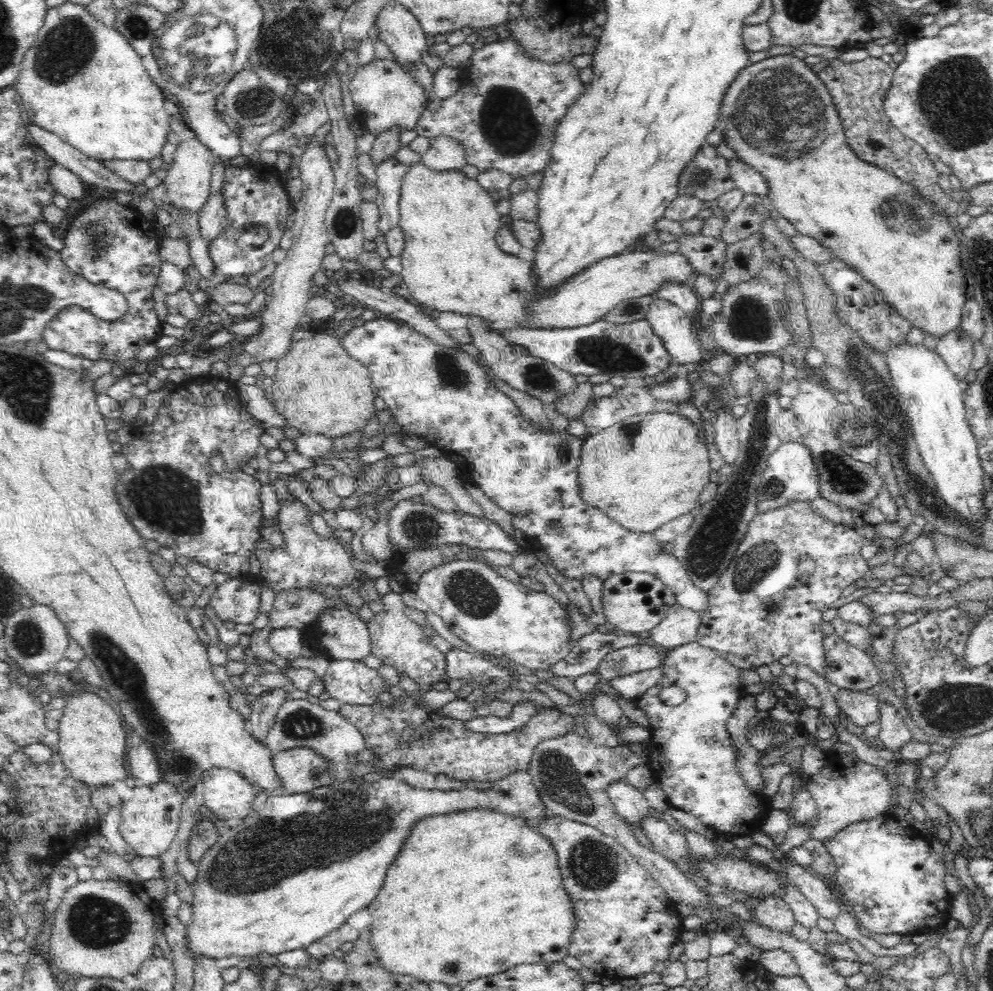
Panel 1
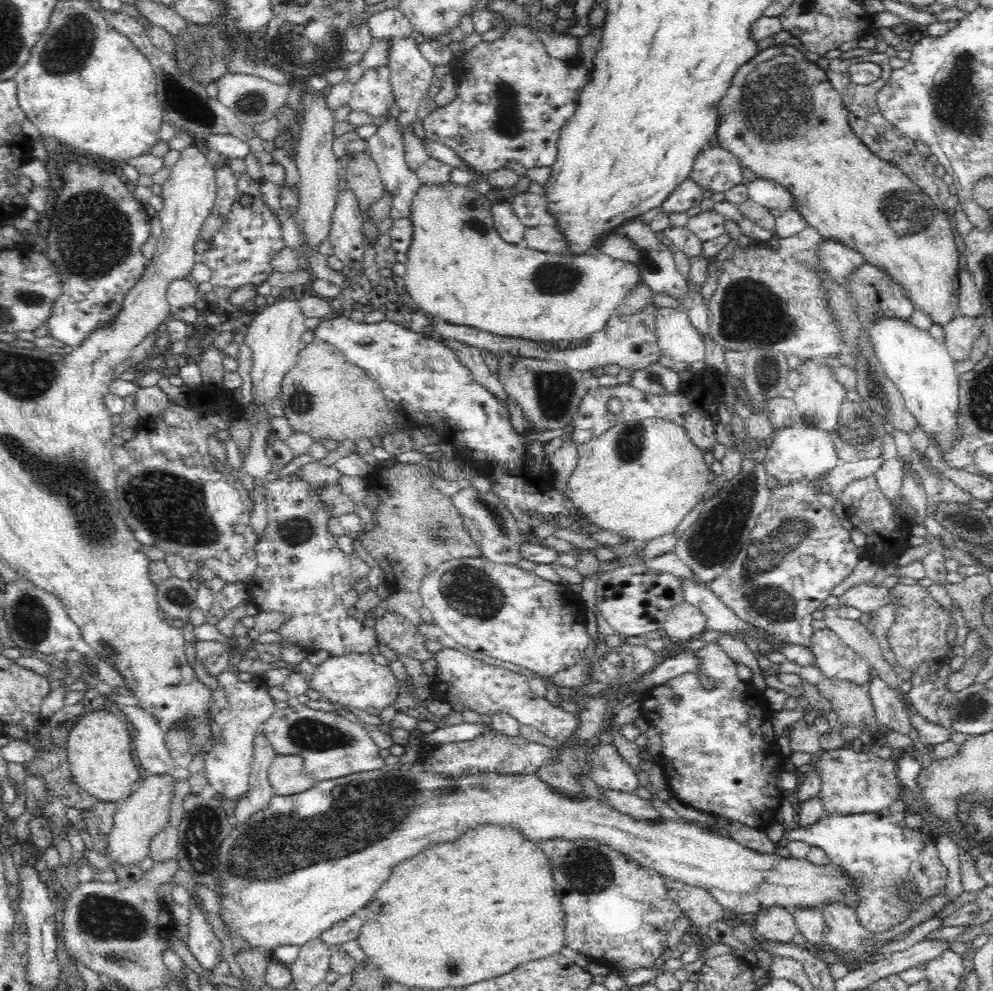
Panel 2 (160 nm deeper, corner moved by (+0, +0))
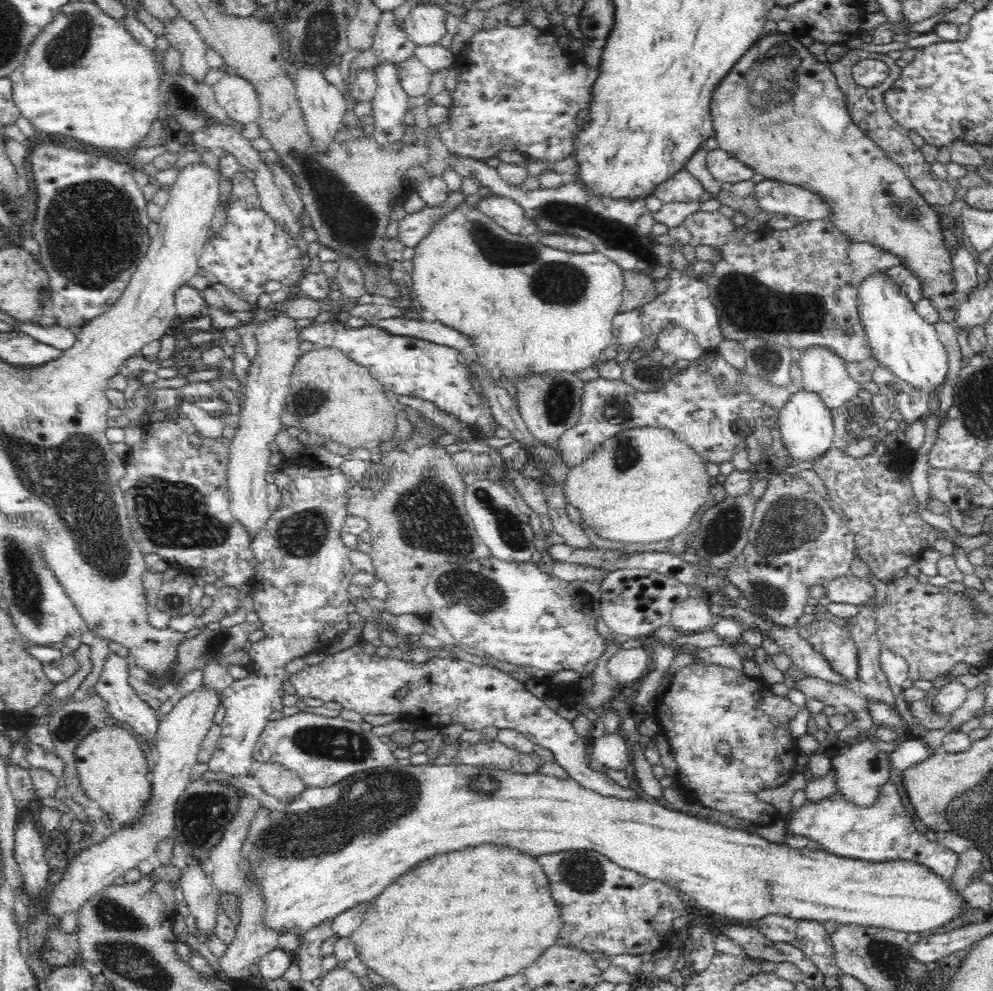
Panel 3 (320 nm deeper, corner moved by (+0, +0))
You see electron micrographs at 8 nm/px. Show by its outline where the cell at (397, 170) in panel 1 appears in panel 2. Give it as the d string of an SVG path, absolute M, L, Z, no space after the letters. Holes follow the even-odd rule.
M387 119L386 122L377 126L375 135L372 135L367 140L367 150L370 151L369 154L372 156L372 159L378 164L385 190L393 197L390 210L390 218L393 221L409 217L414 196L421 188L416 172L410 170L405 162L402 132L403 130L400 127L400 123L398 123L398 119Z

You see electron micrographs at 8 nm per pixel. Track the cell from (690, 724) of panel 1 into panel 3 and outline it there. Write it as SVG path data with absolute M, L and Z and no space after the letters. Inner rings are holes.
M691 664L680 668L673 676L668 691L658 695L652 717L658 720L660 732L668 738L680 770L675 781L684 795L710 810L724 812L759 827L770 826L779 819L778 809L765 803L759 792L784 786L795 774L794 758L800 750L797 739L790 735L790 722L798 712L799 707L794 702L773 694L770 687L759 678L747 677L732 668ZM719 742L728 742L731 752L727 755L717 753L715 748Z

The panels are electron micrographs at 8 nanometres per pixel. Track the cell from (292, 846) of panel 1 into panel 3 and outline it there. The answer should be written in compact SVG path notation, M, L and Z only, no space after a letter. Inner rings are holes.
M396 763L394 766L378 769L370 768L368 771L356 772L345 780L340 780L340 783L328 786L328 788L305 788L294 800L289 800L288 804L290 806L284 812L276 812L276 810L268 810L268 808L260 806L254 815L254 822L250 823L248 834L244 838L244 844L240 848L240 870L246 876L244 882L247 881L248 877L253 878L252 881L260 881L261 894L265 900L264 926L278 931L279 935L282 932L290 932L290 934L296 936L303 935L318 924L340 916L359 902L372 901L388 884L392 884L392 880L396 880L404 872L412 870L422 860L426 860L430 856L436 856L436 854L444 854L444 852L472 848L472 846L478 846L478 844L496 844L500 848L504 848L504 846L506 848L516 848L518 852L524 852L524 854L530 854L530 856L540 856L540 854L552 854L552 852L566 850L595 850L622 868L627 868L649 879L660 880L664 884L676 887L687 898L693 899L698 907L707 909L712 913L721 914L728 917L729 920L733 918L756 922L771 914L778 914L798 921L808 920L822 924L835 922L837 926L844 924L859 925L886 928L898 932L919 933L934 932L938 928L945 927L953 919L964 914L964 911L969 907L961 893L952 891L950 881L942 879L928 867L912 860L869 863L860 859L833 855L825 850L814 850L807 847L797 849L786 842L777 844L760 835L748 833L748 831L728 828L720 823L678 812L662 802L602 796L580 786L573 779L562 780L556 778L556 776L544 776L540 773L517 774L492 767L469 767L464 763L450 763L448 766L434 766L428 763L424 763L422 766L400 766Z

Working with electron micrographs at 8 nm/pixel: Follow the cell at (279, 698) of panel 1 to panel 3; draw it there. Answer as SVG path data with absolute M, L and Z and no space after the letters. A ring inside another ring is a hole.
M255 797L243 798L220 842L209 852L209 860L213 865L210 879L217 894L233 892L241 896L246 888L246 876L240 870L240 848L261 805Z

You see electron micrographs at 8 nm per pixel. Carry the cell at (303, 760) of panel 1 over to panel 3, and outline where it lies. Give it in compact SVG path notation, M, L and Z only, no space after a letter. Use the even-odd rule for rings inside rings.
M277 762L256 765L252 773L260 788L280 801L288 802L305 789L304 782L296 772L282 767Z

